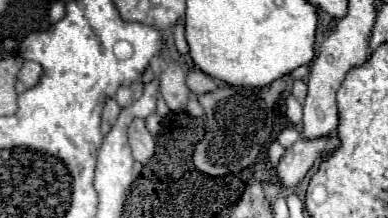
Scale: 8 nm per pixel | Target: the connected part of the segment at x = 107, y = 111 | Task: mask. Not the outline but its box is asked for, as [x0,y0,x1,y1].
[103,97,121,133]

